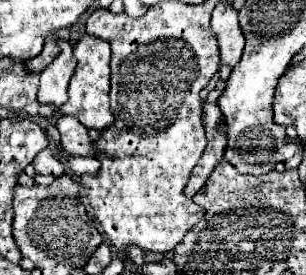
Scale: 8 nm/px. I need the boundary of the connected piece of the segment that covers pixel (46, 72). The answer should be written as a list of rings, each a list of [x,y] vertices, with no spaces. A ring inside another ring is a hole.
[[[62,40],[62,42],[58,42],[58,48],[60,48],[60,54],[40,74],[40,90],[38,90],[38,102],[54,104],[56,108],[60,108],[68,100],[66,88],[68,88],[68,80],[72,78],[74,68],[76,68],[72,44]]]

